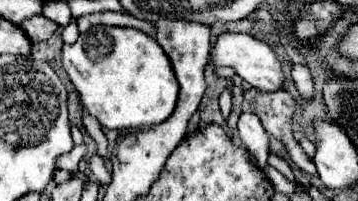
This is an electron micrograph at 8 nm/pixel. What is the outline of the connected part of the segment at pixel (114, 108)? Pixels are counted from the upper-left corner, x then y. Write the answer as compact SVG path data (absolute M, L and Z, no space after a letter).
M95 25L73 45L63 45L63 69L79 91L85 109L107 129L163 123L177 103L179 83L159 43L131 27Z

